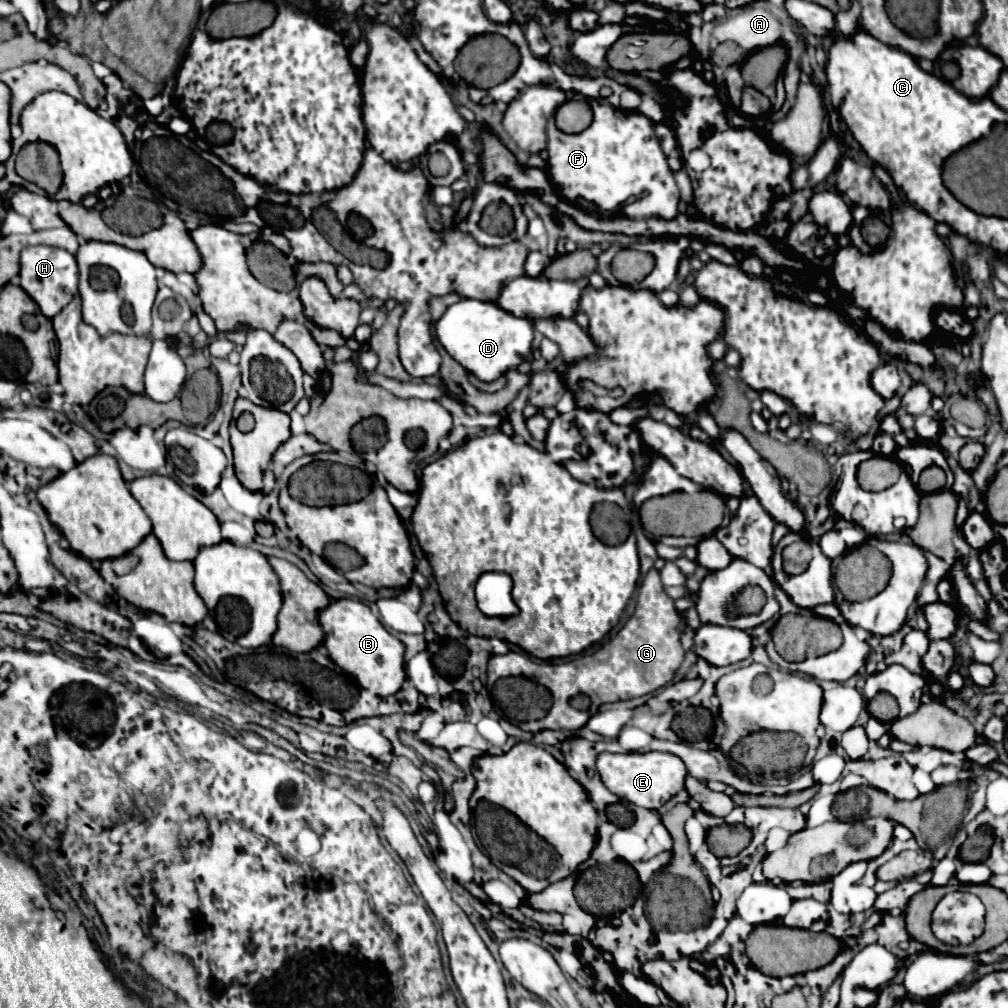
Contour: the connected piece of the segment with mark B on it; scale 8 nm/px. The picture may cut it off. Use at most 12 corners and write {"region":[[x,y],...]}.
{"region":[[362,601],[318,613],[330,659],[388,697],[406,679],[404,645]]}

